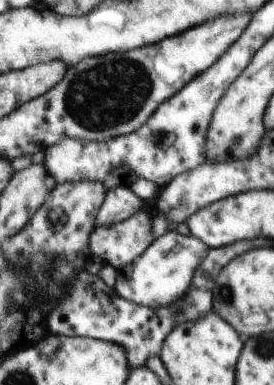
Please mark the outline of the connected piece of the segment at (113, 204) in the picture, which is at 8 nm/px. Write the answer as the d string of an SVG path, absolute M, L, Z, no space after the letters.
M116 187L106 197L106 203L99 208L95 228L118 224L145 208L145 200L138 198L129 187Z

